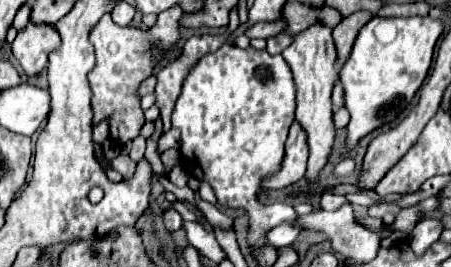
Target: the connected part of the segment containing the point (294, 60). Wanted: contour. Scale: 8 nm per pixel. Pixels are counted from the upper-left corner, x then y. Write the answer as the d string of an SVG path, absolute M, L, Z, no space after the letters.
M311 24L311 28L293 36L293 42L283 50L283 58L289 64L297 88L297 122L307 130L307 144L309 144L309 162L307 162L307 178L315 180L319 170L327 164L327 156L333 150L333 108L331 108L331 90L333 84L339 80L337 66L335 66L335 44L331 38L331 26L325 24Z

